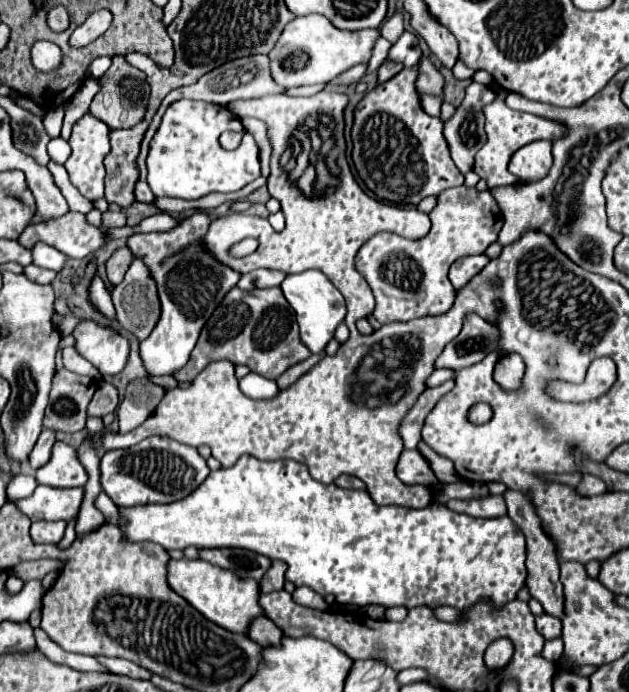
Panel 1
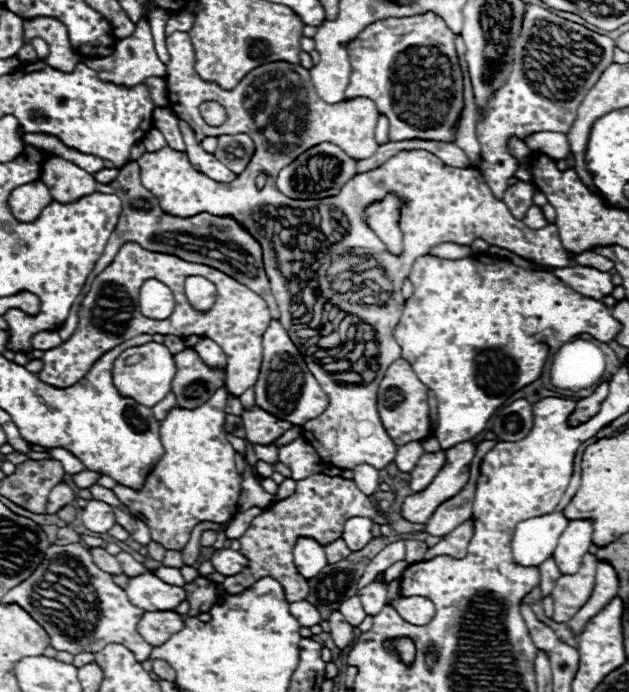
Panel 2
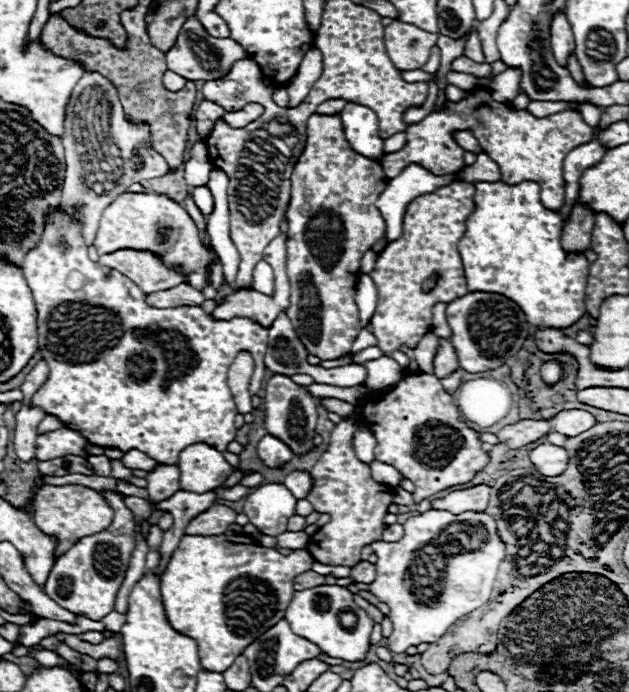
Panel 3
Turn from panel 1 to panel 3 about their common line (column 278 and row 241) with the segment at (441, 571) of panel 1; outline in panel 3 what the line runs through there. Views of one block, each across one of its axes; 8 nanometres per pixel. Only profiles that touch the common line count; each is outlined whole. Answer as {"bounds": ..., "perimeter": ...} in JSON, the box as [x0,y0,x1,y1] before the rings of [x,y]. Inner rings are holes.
{"bounds":[460,182,588,328],"perimeter":[[[476,182],[476,208],[474,212],[470,214],[470,218],[466,220],[466,232],[460,240],[460,256],[462,256],[462,264],[464,264],[464,272],[466,272],[466,280],[468,280],[468,290],[470,292],[496,292],[496,294],[504,294],[508,296],[510,300],[514,300],[522,312],[526,314],[526,320],[528,324],[532,326],[540,326],[540,328],[568,328],[572,326],[576,320],[580,320],[584,314],[586,314],[586,304],[584,304],[584,292],[586,292],[586,280],[588,280],[588,260],[584,254],[568,254],[564,252],[562,244],[560,244],[560,234],[562,234],[562,226],[564,226],[564,220],[558,212],[554,210],[548,210],[542,206],[540,198],[538,198],[538,184],[536,182],[522,182],[522,184],[516,184],[516,186],[508,186],[504,182]]]}

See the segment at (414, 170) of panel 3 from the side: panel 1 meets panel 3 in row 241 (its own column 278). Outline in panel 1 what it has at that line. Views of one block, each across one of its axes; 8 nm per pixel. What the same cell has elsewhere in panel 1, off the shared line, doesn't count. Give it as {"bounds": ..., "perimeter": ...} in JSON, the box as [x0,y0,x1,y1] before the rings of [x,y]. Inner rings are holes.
{"bounds":[240,372,280,400],"perimeter":[[[250,372],[246,374],[242,380],[240,380],[240,390],[254,398],[254,400],[270,400],[272,396],[276,396],[280,392],[280,388],[276,386],[276,382],[256,374],[256,372]]]}

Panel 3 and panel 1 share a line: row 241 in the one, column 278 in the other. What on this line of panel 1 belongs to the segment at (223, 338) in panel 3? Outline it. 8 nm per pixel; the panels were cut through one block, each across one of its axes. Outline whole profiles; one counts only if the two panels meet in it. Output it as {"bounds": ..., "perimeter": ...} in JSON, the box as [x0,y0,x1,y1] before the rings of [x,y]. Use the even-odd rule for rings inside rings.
{"bounds":[268,14,380,88],"perimeter":[[[308,14],[302,18],[294,18],[290,24],[286,24],[280,40],[268,54],[272,78],[284,88],[306,86],[306,84],[328,84],[340,72],[356,64],[368,64],[372,58],[376,38],[380,38],[378,28],[354,30],[354,32],[340,30],[332,26],[332,22],[328,22],[328,18],[324,18],[322,14]]]}

